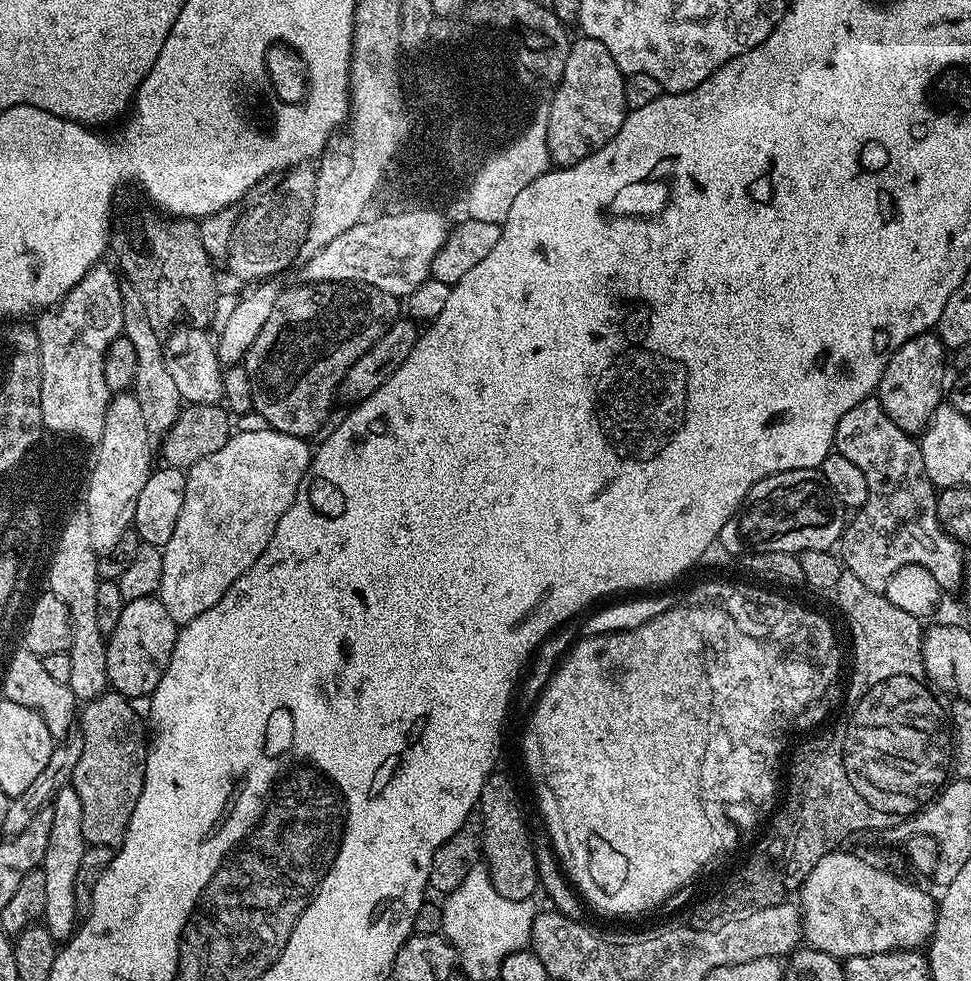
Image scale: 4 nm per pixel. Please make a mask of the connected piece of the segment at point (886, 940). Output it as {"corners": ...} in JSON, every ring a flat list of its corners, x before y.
{"corners":[[844,851,826,854,798,889,803,943,837,958,923,949,936,929,937,897]]}

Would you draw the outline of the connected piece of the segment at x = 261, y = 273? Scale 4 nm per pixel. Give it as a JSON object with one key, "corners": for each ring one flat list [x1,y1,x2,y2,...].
{"corners":[[308,166,289,168,276,182,257,204,241,211,234,226,226,267,240,280,265,281,262,279,266,276,286,271,300,256,310,226,310,214,314,210,316,173]]}

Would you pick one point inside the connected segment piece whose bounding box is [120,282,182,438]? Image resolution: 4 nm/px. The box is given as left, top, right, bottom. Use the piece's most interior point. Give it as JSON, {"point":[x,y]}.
{"point":[154,386]}

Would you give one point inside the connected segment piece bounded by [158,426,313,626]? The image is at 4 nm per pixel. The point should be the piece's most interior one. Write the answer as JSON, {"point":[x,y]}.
{"point":[233,500]}

